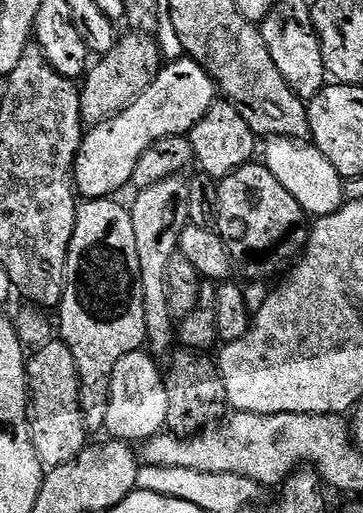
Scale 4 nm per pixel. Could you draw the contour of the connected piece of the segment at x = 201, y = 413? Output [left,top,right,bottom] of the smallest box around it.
[165,348,229,437]

